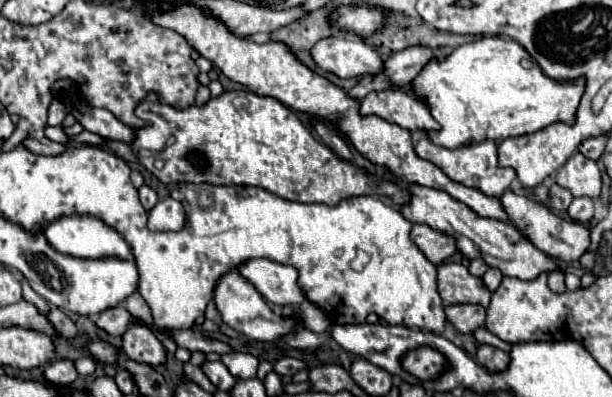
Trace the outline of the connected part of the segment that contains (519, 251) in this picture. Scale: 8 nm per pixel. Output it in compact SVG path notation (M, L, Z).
M384 169L384 177L396 185L406 187L410 201L404 205L396 205L396 209L408 219L408 221L418 221L418 223L426 223L442 233L448 233L456 239L458 251L464 253L468 259L484 259L490 267L500 269L504 275L508 277L518 277L518 279L534 279L538 277L542 271L552 271L556 269L556 265L542 253L538 251L530 241L526 241L526 237L508 223L498 223L496 219L482 219L478 215L474 215L474 211L470 211L464 203L458 203L456 199L450 199L450 195L446 195L444 191L434 191L430 187L422 187L422 185L414 185L414 183L400 183L396 179L394 173L390 173L388 169Z

